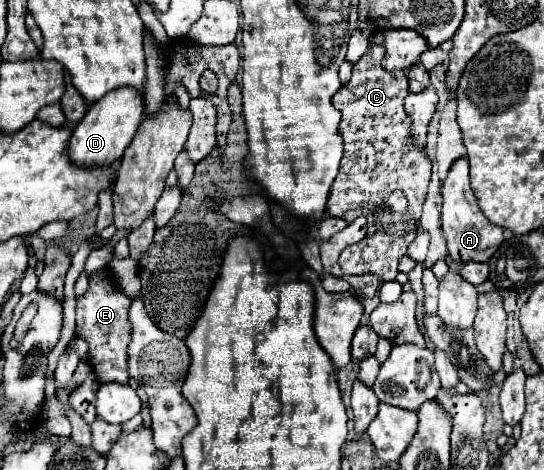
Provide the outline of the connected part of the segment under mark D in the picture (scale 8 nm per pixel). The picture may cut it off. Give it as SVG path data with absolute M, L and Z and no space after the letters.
M118 88L108 92L98 104L92 104L86 116L74 128L70 138L70 158L82 166L104 166L114 164L122 158L124 148L132 142L140 122L144 118L144 94L138 96L134 88Z

